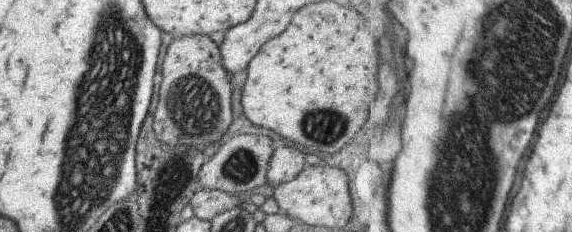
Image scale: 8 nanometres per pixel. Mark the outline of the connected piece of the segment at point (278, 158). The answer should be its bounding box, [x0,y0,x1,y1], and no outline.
[267,144,305,188]

